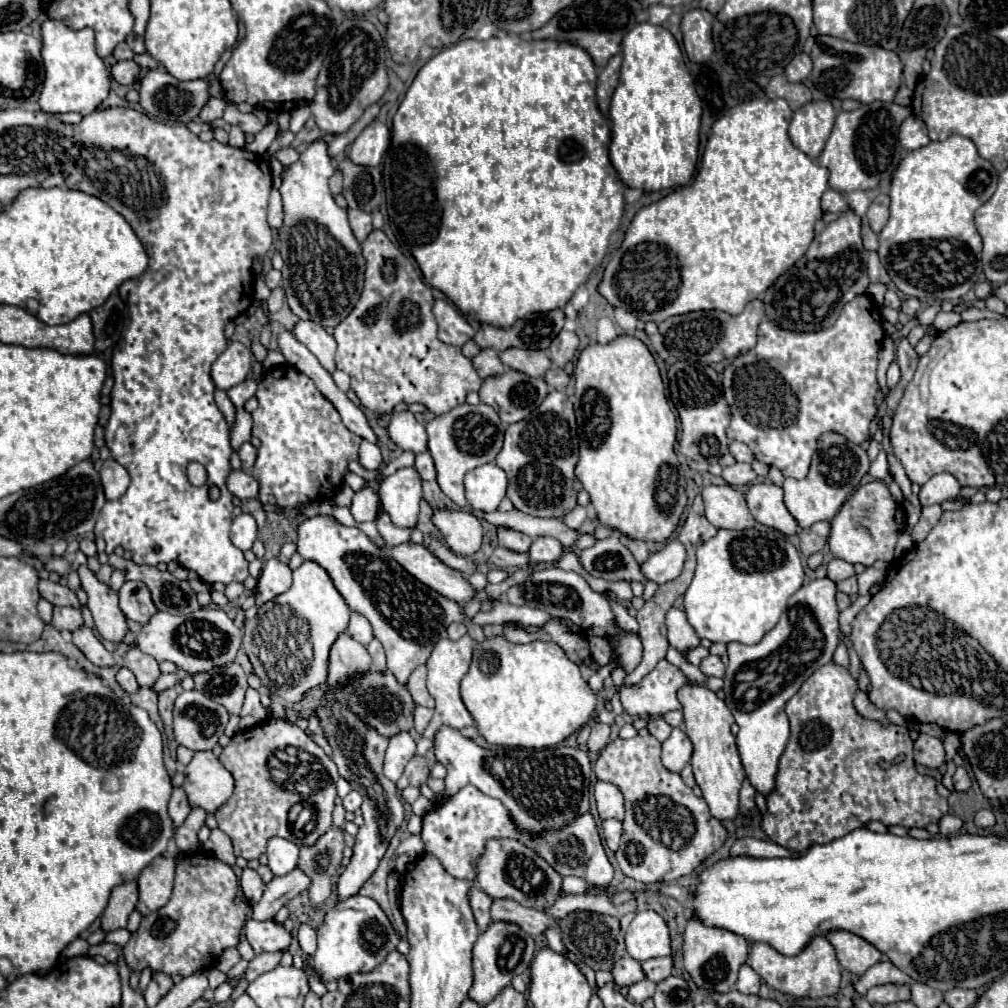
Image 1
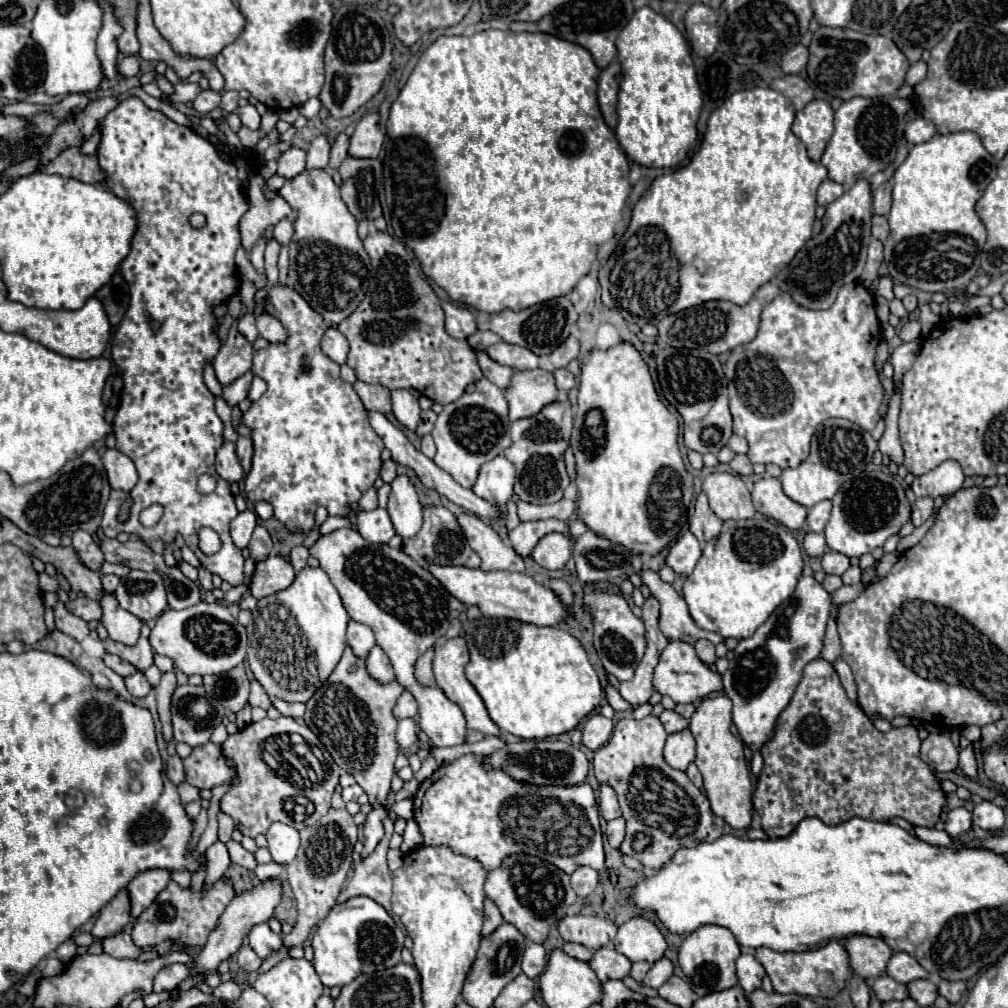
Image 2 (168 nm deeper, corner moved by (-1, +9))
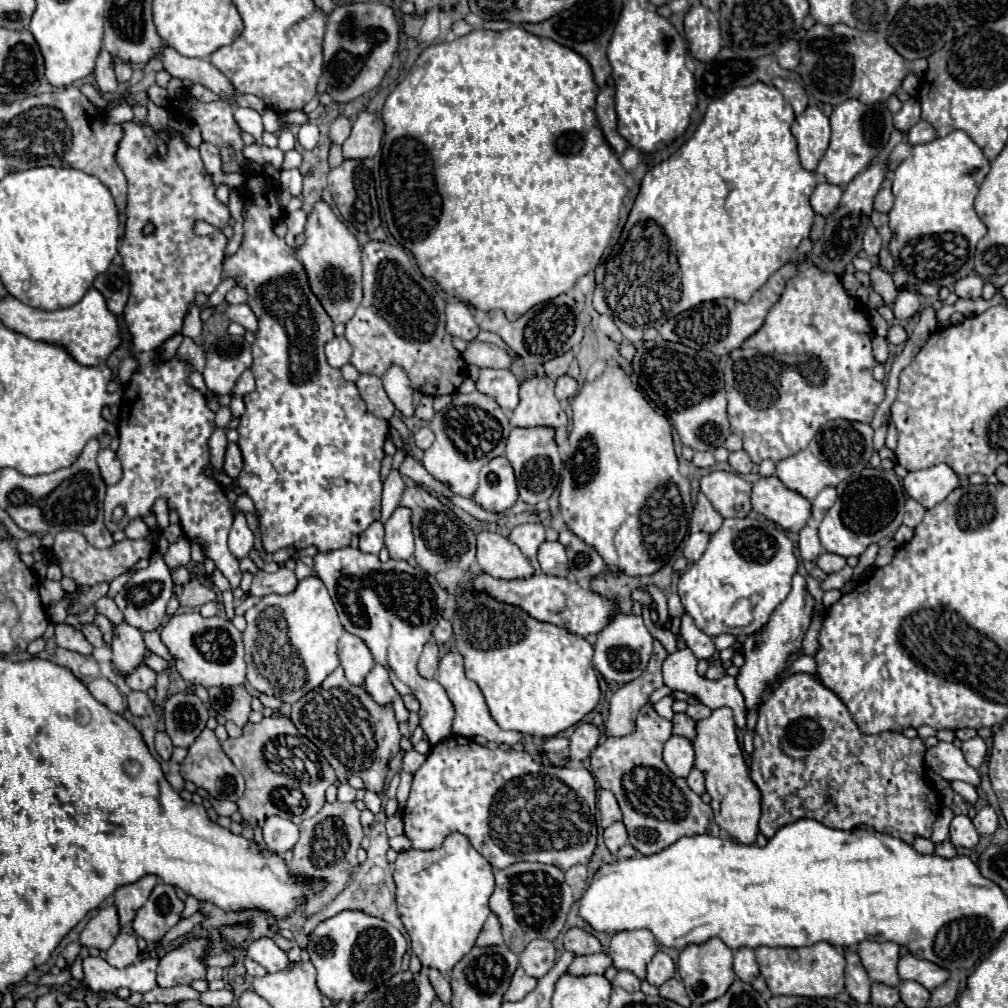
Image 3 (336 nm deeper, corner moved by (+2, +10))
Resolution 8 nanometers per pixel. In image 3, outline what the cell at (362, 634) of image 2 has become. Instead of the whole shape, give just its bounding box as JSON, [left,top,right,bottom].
[338,632,374,688]

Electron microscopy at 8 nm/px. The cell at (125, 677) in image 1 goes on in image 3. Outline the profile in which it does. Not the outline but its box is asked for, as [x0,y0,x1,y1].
[128,692,154,716]

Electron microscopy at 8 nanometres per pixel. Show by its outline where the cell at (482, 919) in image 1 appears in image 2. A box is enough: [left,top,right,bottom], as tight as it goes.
[483,899,503,935]

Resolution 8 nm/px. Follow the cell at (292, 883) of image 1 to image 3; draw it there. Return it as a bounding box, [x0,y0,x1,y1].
[220,926,248,946]

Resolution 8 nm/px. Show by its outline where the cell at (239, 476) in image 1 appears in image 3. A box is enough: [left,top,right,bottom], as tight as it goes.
[208,428,228,472]

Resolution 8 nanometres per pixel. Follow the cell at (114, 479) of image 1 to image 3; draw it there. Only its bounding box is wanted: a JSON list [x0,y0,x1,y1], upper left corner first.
[98,448,122,484]

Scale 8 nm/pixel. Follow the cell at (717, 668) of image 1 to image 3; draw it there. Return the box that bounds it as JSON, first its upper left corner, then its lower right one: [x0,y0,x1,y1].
[680,614,716,660]

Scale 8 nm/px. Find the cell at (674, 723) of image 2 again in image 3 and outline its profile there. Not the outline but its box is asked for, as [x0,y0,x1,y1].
[672,714,696,740]

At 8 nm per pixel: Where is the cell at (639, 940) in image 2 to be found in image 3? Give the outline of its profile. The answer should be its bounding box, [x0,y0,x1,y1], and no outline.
[608,930,658,980]

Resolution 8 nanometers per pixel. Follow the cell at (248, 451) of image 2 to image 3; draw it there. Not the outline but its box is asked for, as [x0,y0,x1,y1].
[222,444,242,478]

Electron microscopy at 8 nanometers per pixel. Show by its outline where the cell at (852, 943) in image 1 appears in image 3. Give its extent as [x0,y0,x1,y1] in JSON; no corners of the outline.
[858,940,900,986]

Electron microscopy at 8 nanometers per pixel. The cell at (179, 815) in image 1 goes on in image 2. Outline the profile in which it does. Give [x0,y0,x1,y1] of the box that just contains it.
[167,755,185,785]

